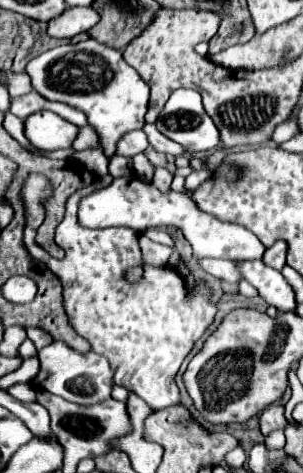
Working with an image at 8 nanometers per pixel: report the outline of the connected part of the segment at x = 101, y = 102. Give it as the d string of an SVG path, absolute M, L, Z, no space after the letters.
M95 39L45 51L43 55L29 61L27 73L31 77L33 89L41 97L65 103L87 115L87 121L99 135L107 157L115 155L117 143L125 133L145 125L145 111L149 101L147 83L125 63L121 51L101 45Z

